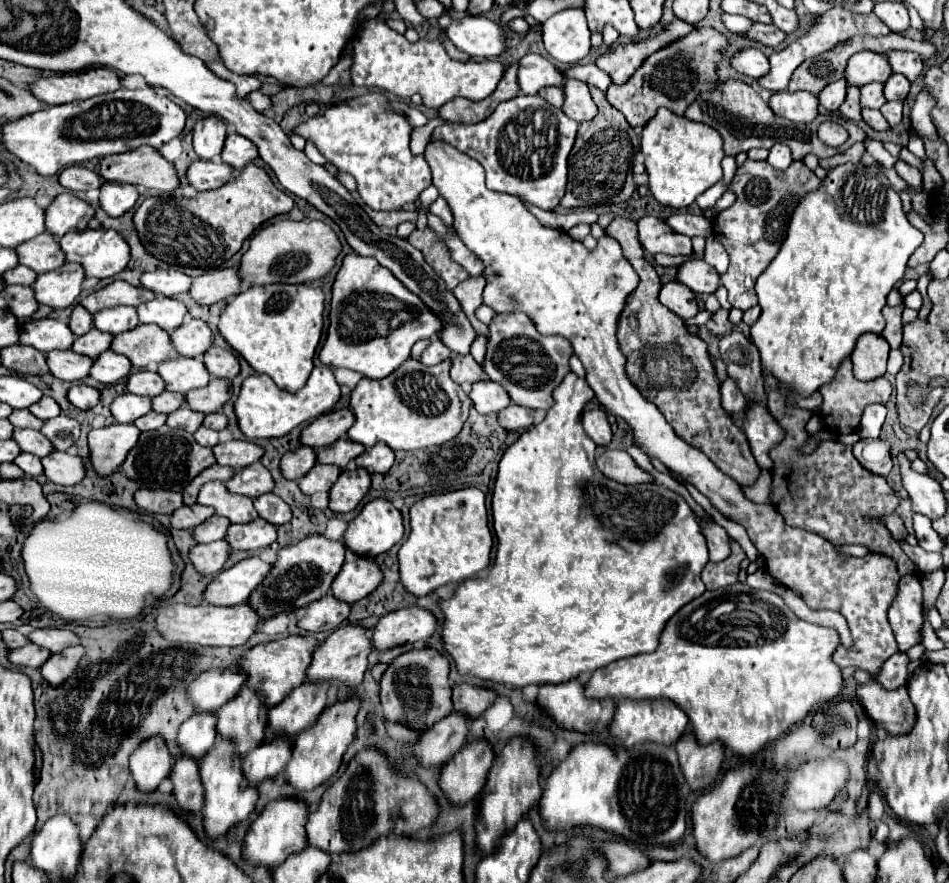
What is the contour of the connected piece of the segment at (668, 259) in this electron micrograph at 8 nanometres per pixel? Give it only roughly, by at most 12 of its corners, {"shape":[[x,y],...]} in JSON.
{"shape":[[656,254],[656,264],[660,266],[680,266],[690,256],[668,256]]}

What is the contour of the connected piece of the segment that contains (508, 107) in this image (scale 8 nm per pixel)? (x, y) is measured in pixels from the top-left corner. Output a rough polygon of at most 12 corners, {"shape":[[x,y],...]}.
{"shape":[[540,96],[432,140],[478,160],[490,190],[554,210],[578,124]]}

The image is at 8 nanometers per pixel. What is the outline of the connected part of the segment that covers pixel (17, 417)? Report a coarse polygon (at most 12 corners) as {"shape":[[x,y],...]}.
{"shape":[[28,408],[14,410],[8,420],[16,428],[40,430],[44,424]]}

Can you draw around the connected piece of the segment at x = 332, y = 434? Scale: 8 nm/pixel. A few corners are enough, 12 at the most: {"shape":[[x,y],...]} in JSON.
{"shape":[[350,408],[318,416],[302,430],[312,448],[334,444],[354,424]]}

